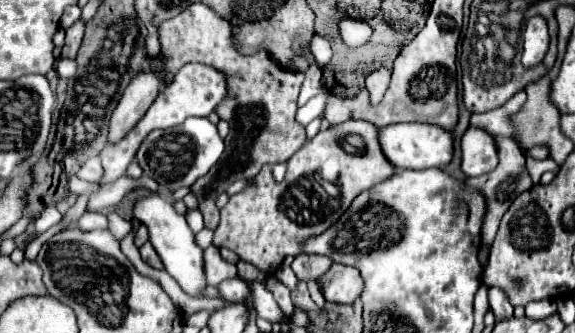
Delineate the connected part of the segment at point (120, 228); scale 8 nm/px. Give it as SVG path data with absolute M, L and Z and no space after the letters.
M110 213L108 219L110 219L110 233L112 233L118 241L122 241L122 237L126 237L126 233L132 233L132 223L126 221L126 219L122 219L120 215Z

